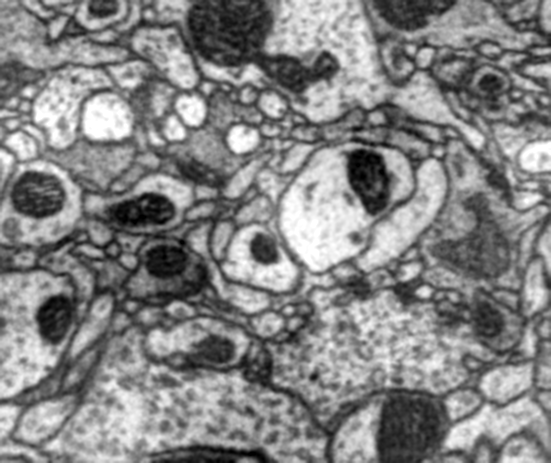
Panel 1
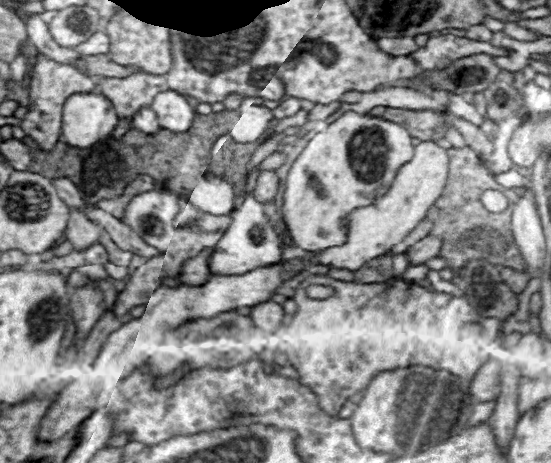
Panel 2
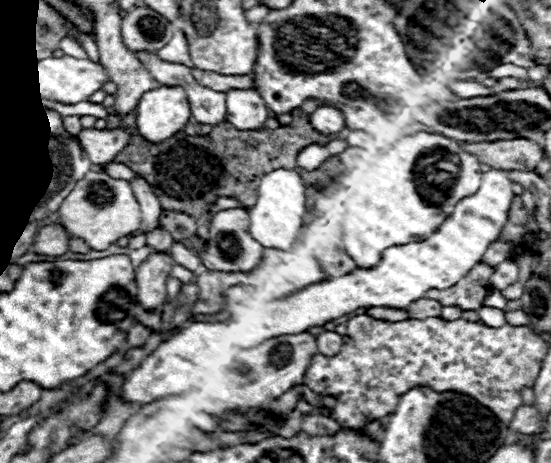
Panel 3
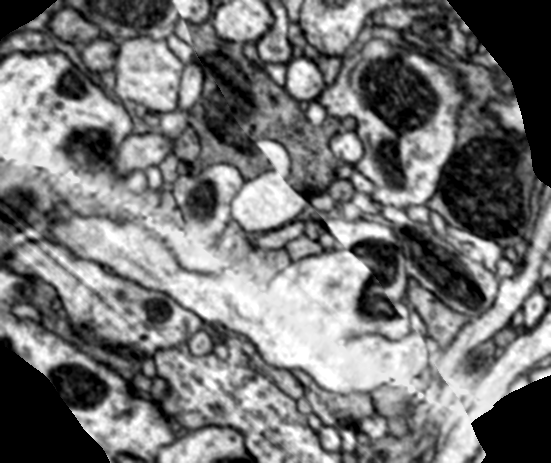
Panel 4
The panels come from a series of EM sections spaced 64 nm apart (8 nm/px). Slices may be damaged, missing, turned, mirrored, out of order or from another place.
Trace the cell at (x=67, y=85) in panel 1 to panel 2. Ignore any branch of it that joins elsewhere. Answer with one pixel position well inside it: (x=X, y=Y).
(x=51, y=84)

